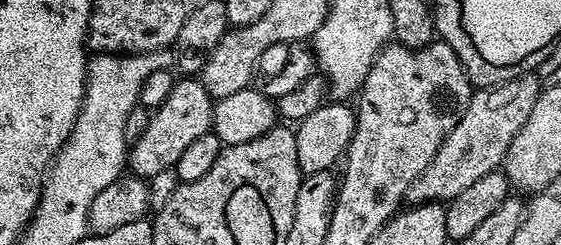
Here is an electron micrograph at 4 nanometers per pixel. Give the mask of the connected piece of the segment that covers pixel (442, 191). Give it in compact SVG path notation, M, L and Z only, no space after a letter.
M533 74L516 76L502 84L492 84L490 88L477 88L474 91L455 130L447 134L427 170L423 170L423 174L411 182L407 193L410 205L453 200L455 194L467 190L467 186L483 178L483 174L491 174L504 165L505 155L515 134L523 130L523 122L527 122L527 114L531 114L531 106L535 106L541 93L542 81L537 81L535 77Z

